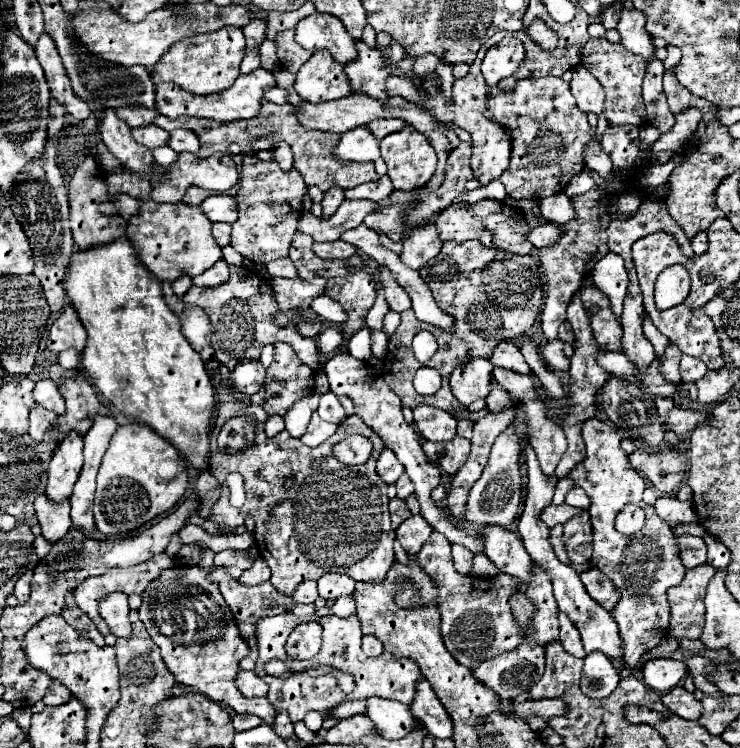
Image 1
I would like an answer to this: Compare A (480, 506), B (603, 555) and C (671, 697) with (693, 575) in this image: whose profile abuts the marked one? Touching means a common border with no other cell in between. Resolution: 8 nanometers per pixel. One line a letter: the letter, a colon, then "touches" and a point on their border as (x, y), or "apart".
A: apart
B: touches (668, 601)
C: apart

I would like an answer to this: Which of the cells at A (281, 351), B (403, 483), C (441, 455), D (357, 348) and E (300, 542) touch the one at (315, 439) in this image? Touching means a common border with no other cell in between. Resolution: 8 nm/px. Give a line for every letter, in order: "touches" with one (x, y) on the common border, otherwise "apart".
A: apart
B: apart
C: apart
D: apart
E: touches (320, 443)

